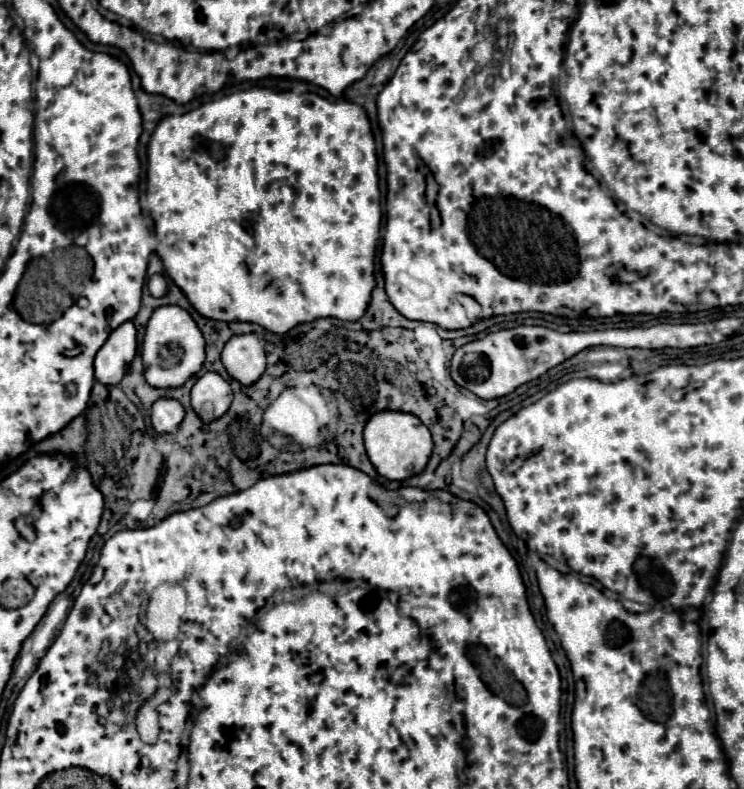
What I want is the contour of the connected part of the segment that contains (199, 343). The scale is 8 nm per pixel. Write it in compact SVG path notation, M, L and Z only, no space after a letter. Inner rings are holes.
M165 305L155 309L147 323L145 339L141 345L141 359L145 367L145 379L151 387L183 387L187 379L193 377L205 361L205 339L187 311L175 305Z

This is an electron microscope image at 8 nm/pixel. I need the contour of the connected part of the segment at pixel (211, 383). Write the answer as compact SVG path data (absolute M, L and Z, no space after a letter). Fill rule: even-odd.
M205 373L191 389L191 405L203 423L211 423L227 413L233 401L229 383L217 373Z

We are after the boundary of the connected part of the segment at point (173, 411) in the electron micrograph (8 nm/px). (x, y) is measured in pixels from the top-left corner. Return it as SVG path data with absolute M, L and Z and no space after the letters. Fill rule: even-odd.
M159 399L151 407L151 425L157 433L175 433L185 417L185 411L175 399Z

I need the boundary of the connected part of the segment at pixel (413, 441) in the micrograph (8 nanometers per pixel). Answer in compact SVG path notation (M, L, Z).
M381 411L375 413L365 431L365 449L367 455L371 459L371 463L375 465L377 473L385 479L391 481L405 481L417 473L421 473L425 469L425 465L429 463L431 451L433 451L433 439L429 429L415 417L415 415L407 415L401 411Z

